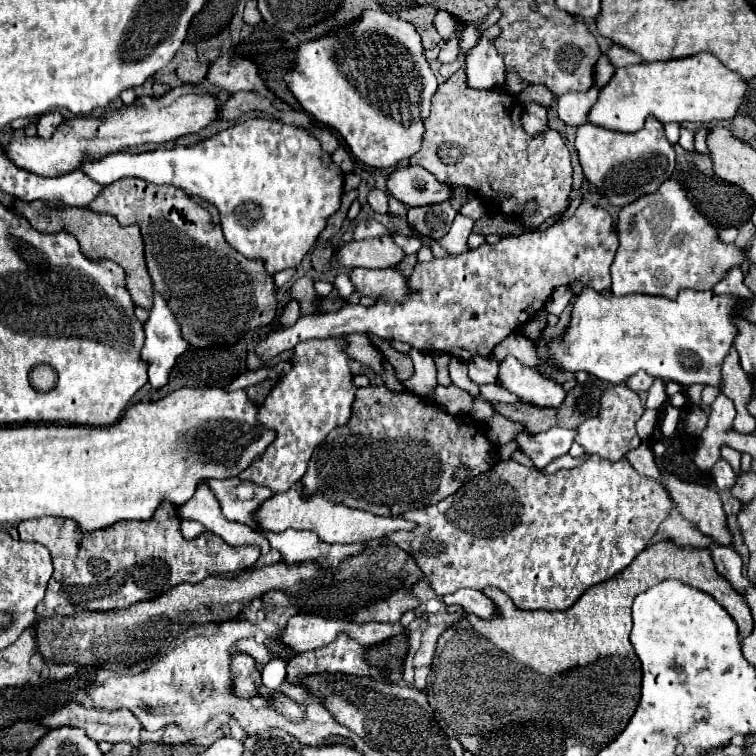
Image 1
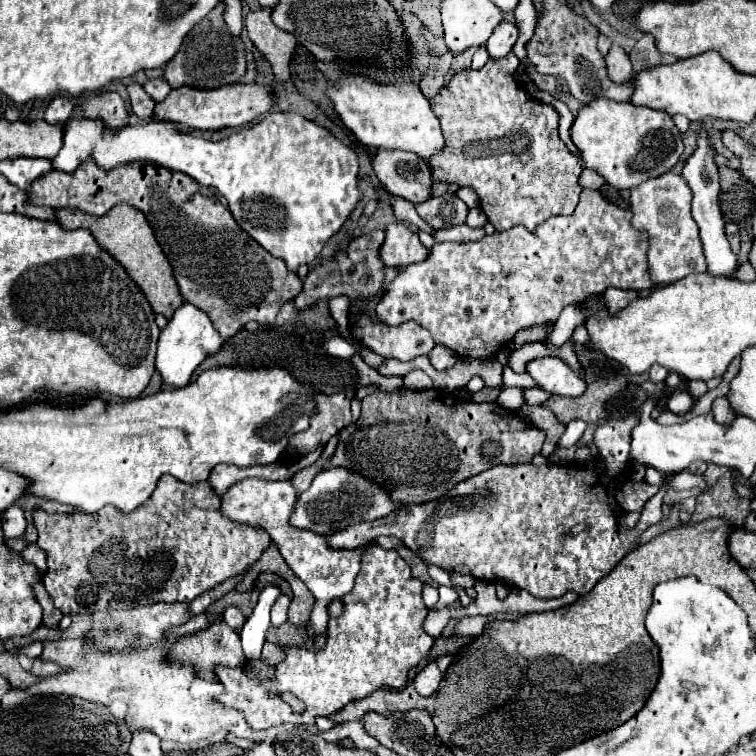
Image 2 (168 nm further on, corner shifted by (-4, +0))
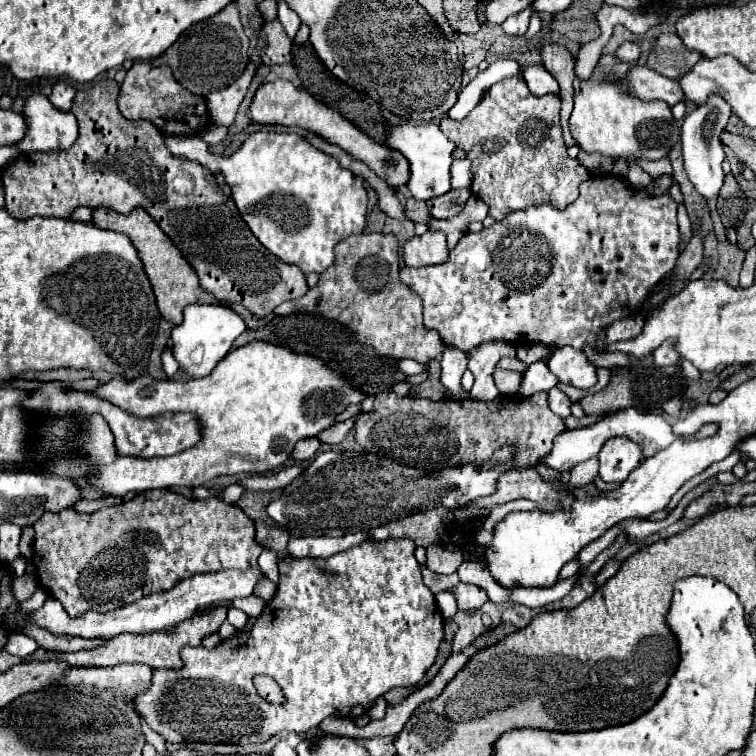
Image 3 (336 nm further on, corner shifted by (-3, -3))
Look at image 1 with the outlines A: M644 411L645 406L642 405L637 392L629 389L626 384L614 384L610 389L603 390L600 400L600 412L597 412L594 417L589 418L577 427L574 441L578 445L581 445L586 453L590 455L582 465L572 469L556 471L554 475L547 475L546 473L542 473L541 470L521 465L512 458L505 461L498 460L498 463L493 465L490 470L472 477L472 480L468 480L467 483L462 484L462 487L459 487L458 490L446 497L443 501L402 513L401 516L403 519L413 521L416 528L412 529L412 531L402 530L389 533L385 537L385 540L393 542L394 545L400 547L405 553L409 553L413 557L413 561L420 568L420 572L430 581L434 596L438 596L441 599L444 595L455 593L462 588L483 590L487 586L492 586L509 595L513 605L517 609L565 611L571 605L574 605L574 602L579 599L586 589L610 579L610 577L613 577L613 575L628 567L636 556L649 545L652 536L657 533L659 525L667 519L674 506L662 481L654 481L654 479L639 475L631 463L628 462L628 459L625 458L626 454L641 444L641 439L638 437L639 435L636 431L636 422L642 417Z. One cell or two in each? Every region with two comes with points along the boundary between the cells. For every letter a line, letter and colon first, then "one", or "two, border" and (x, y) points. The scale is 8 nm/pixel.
A: two, border (590, 456), (595, 452), (607, 460), (615, 461), (619, 458), (624, 458)

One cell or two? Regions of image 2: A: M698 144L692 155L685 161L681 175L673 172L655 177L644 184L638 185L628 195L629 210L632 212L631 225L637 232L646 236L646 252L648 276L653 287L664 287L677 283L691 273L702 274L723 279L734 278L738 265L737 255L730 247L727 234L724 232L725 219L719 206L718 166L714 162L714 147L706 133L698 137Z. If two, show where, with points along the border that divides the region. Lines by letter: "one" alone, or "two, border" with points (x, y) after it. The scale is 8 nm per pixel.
A: two, border (680, 176), (687, 183), (691, 191), (690, 212), (697, 225), (702, 256), (707, 271)

